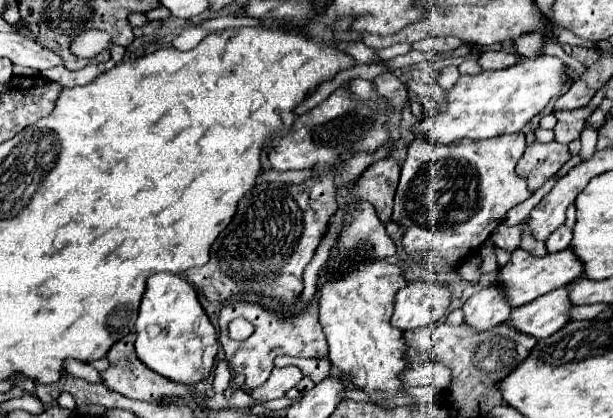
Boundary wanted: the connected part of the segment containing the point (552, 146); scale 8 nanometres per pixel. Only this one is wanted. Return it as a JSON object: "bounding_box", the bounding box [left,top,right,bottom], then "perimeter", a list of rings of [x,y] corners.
{"bounding_box":[516,141,570,191],"perimeter":[[[558,141],[532,143],[526,147],[522,159],[516,165],[516,173],[528,183],[530,191],[536,191],[570,159],[568,145]]]}

